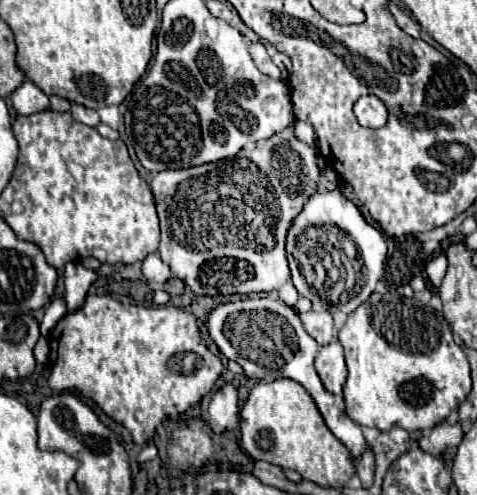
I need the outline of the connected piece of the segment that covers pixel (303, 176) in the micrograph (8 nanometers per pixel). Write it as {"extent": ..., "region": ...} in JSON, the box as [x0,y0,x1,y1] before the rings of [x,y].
{"extent":[150,124,322,296],"region":[[[290,124],[284,130],[270,136],[268,140],[264,140],[264,142],[252,146],[252,148],[242,148],[236,156],[232,156],[228,160],[218,160],[218,162],[192,166],[192,168],[182,168],[182,170],[162,170],[162,172],[158,172],[152,178],[150,186],[152,186],[154,198],[156,198],[160,230],[162,230],[160,248],[158,248],[158,254],[160,254],[162,262],[170,266],[170,270],[176,278],[180,278],[186,286],[192,288],[192,292],[196,292],[200,296],[230,296],[230,294],[252,294],[252,292],[280,290],[290,280],[290,270],[288,270],[288,260],[286,260],[286,234],[288,234],[288,228],[292,226],[292,220],[300,214],[300,208],[304,208],[308,196],[312,196],[312,192],[318,190],[320,168],[322,166],[320,166],[318,152],[314,148],[310,148],[308,144],[304,144],[302,140],[298,140],[294,136],[292,124]]]}

